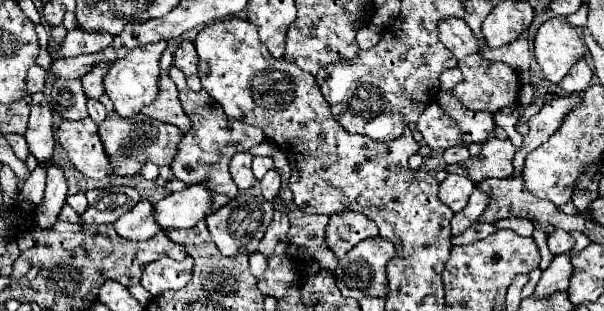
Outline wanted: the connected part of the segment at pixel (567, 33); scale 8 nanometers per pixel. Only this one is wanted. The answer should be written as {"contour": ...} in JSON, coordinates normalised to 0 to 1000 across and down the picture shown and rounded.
{"contour":[[[912,58],[889,96],[886,116],[886,186],[906,257],[925,270],[942,219],[969,180],[969,141],[955,96],[929,64]]]}

